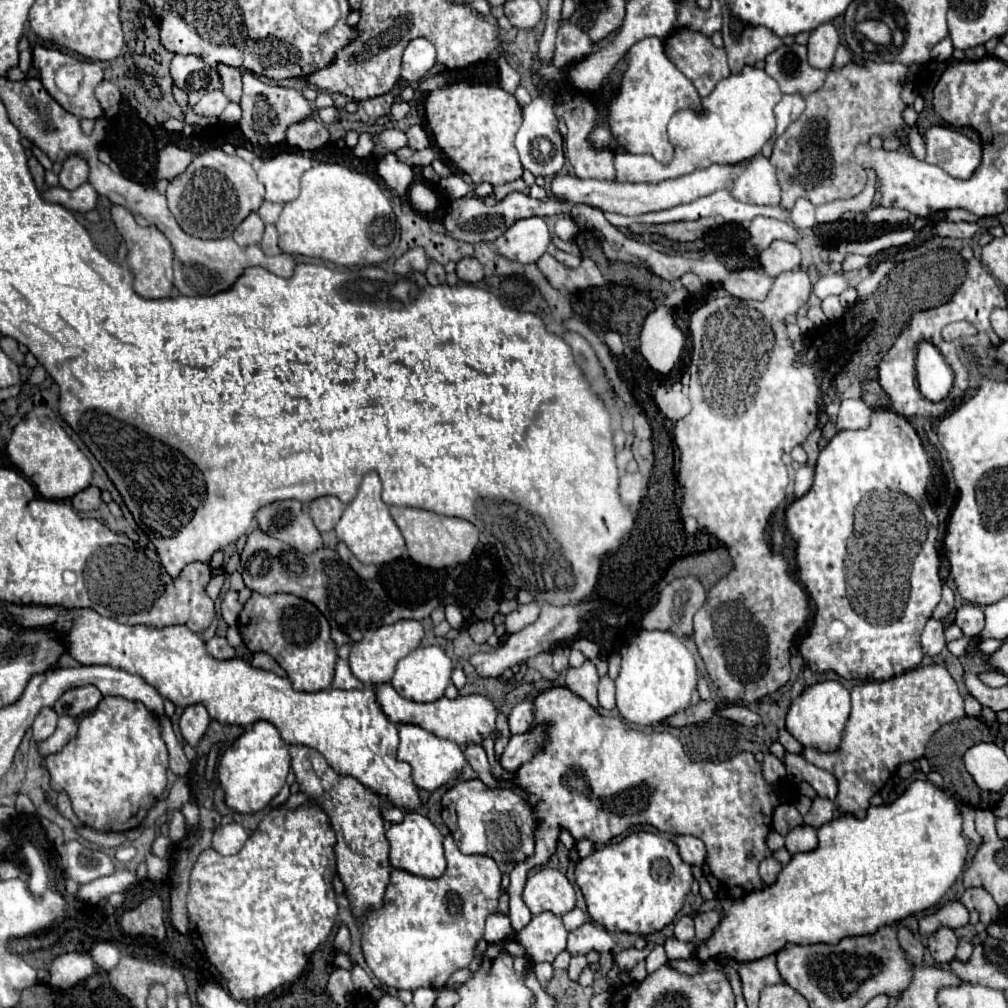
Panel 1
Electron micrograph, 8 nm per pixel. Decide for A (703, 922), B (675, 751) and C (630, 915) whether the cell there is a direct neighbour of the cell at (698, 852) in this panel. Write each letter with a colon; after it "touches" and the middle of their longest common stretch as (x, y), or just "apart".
A: apart
B: touches (700, 839)
C: touches (679, 853)

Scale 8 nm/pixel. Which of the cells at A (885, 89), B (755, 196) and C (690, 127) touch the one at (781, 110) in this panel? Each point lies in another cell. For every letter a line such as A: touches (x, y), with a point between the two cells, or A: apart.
A: touches (794, 120)
B: apart
C: touches (775, 116)

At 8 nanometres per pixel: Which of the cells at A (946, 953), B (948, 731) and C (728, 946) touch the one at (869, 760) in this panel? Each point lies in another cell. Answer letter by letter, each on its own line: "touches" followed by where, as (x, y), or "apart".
A: apart
B: touches (938, 729)
C: touches (854, 814)

